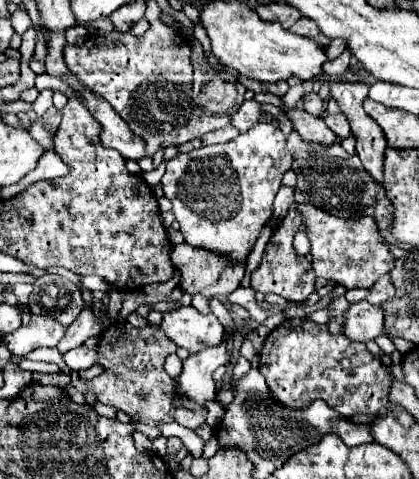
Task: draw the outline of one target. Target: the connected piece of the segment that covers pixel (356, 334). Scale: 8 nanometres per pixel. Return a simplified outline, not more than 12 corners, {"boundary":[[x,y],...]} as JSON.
{"boundary":[[367,301],[343,313],[343,335],[353,343],[383,335],[383,311]]}

